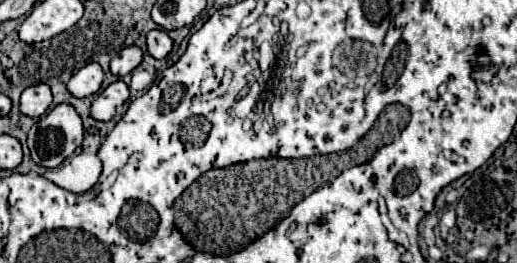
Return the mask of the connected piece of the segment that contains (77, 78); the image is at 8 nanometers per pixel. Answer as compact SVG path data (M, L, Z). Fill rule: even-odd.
M87 64L75 76L71 76L71 80L67 82L67 90L75 98L87 98L99 92L101 82L103 82L103 70L99 68L99 64Z

